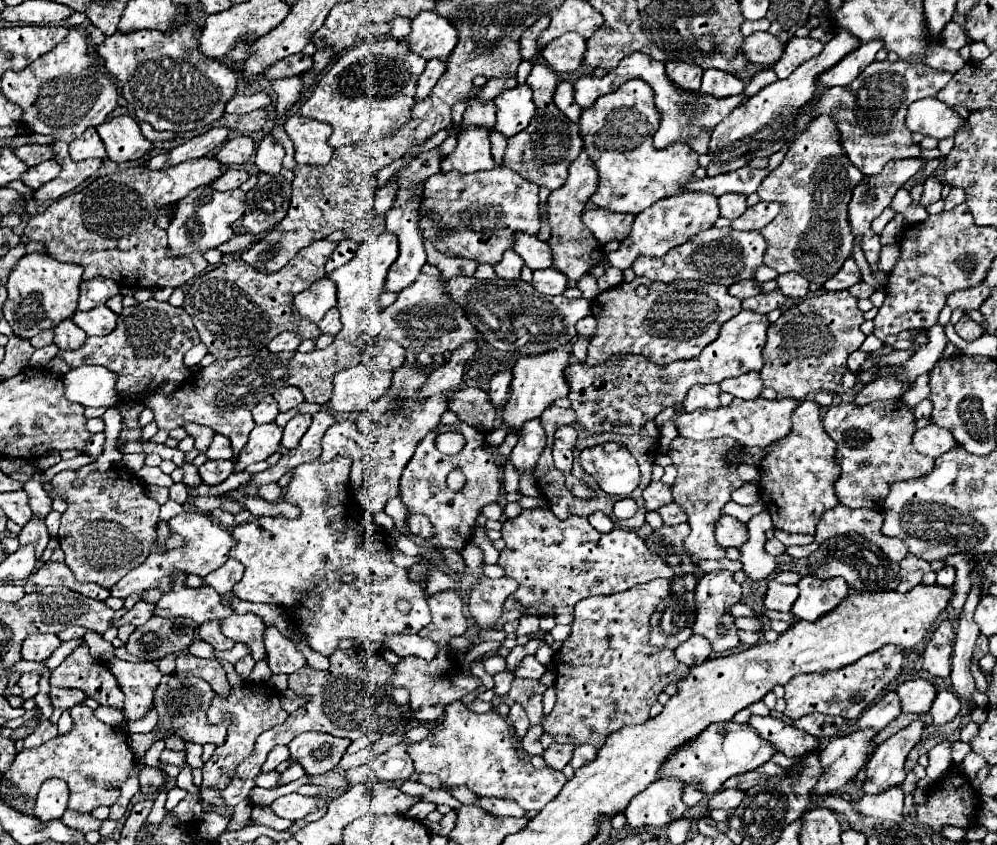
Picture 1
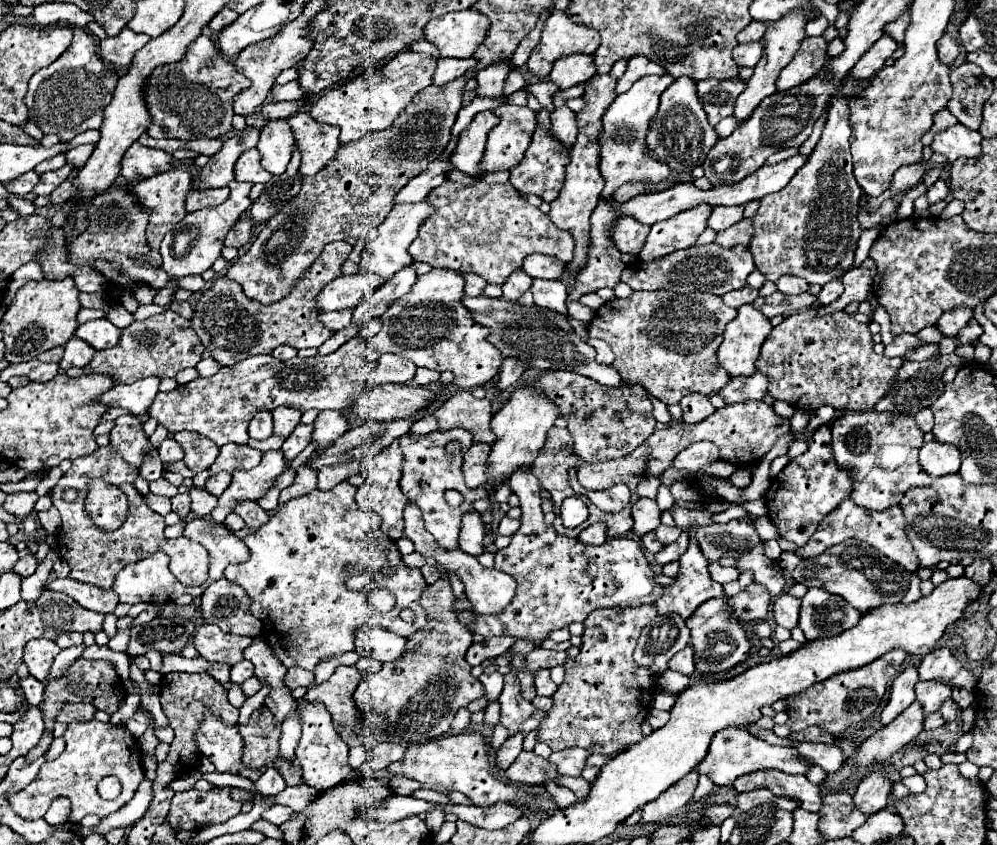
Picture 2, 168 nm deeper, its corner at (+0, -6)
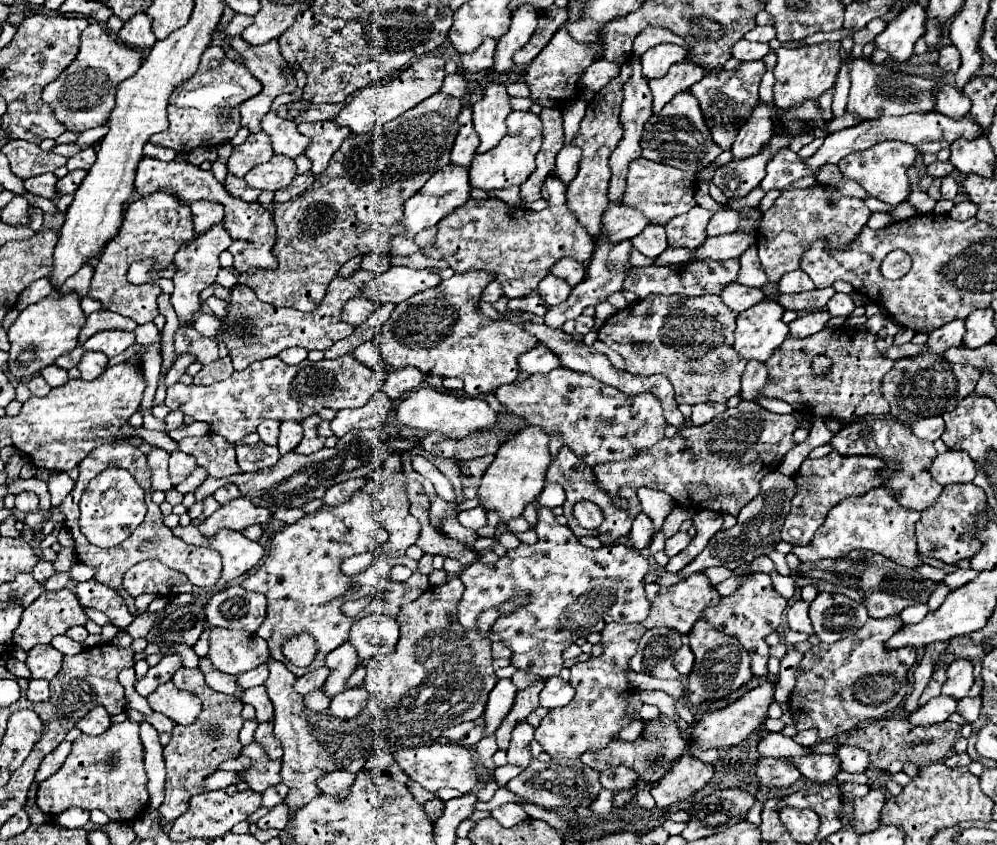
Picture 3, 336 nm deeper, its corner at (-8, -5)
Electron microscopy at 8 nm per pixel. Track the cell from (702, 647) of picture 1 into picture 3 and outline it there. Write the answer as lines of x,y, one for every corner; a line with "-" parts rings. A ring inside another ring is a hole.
682,644
682,646
676,650
672,662
674,662
674,668
676,668
682,676
688,676
690,670
692,670
692,666
694,666
694,656
692,656
690,646
688,646
688,644

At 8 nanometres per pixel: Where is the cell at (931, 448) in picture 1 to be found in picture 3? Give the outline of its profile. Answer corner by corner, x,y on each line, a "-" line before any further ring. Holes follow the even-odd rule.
948,450
948,452
936,456
936,460
930,468
930,474
942,486
966,484
966,482
974,480
976,464
968,454
962,454
958,450

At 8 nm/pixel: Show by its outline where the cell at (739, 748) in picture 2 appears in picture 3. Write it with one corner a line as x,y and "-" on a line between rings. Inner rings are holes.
808,754
802,758
792,758
796,768
814,782
826,784
830,782
842,768
838,756
826,756
826,754

